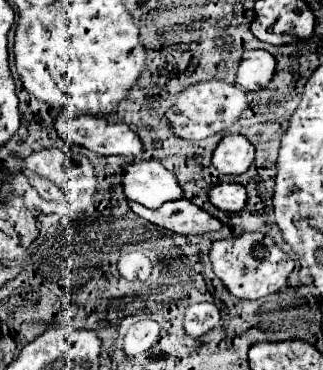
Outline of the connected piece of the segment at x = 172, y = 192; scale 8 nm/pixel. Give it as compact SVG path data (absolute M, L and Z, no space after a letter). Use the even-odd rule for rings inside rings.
M155 159L129 163L123 171L125 173L121 185L127 199L137 201L143 207L159 209L165 201L175 201L183 197L175 175Z

